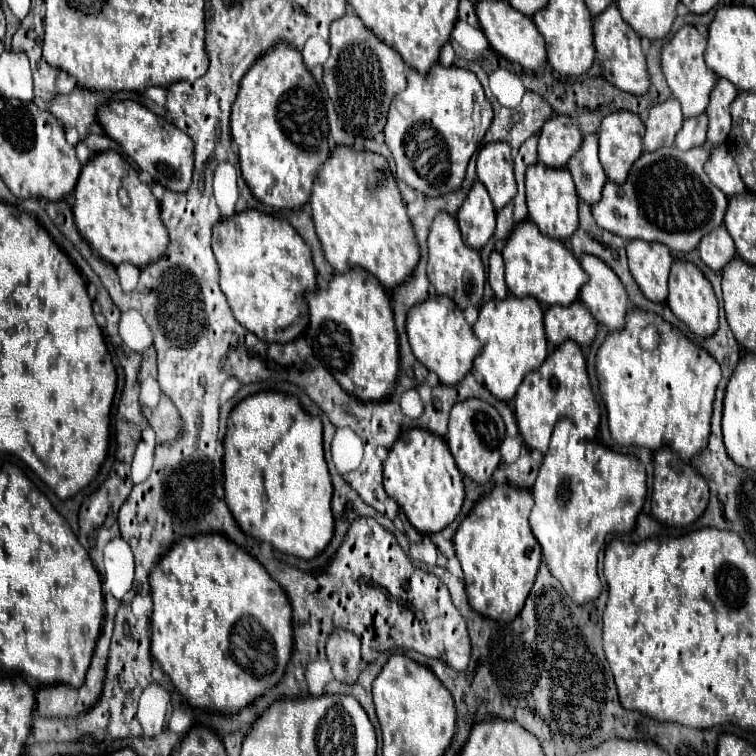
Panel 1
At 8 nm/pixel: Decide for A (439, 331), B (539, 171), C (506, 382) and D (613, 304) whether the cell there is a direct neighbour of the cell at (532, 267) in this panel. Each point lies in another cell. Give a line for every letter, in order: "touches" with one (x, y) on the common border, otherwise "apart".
A: apart
B: touches (544, 233)
C: touches (528, 295)
D: touches (585, 273)

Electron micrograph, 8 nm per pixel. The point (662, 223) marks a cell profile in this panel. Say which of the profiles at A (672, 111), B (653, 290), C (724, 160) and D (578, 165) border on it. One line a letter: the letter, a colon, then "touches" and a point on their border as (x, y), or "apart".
A: touches (659, 148)
B: touches (652, 242)
C: touches (709, 177)
D: touches (600, 193)

